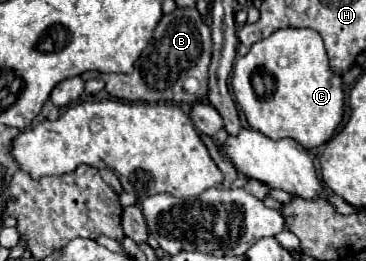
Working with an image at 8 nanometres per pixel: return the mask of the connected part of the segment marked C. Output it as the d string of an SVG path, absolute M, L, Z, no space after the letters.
M281 29L257 41L247 55L235 61L231 85L237 107L245 115L249 127L269 139L291 137L301 147L313 149L327 143L343 119L343 81L329 69L323 39L313 29Z

